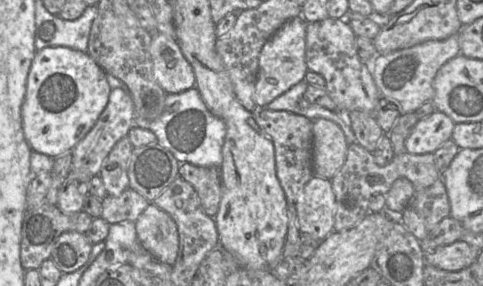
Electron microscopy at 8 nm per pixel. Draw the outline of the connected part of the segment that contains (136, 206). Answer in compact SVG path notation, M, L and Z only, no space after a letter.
M127 188L117 197L106 196L102 199L101 217L109 224L135 222L149 204L145 197Z

